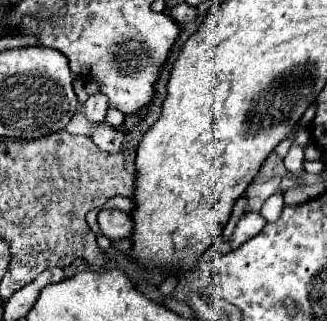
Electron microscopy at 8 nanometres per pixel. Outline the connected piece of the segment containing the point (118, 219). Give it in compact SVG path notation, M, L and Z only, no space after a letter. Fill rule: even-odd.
M102 209L98 213L98 227L108 239L124 239L132 233L132 217L118 209Z

